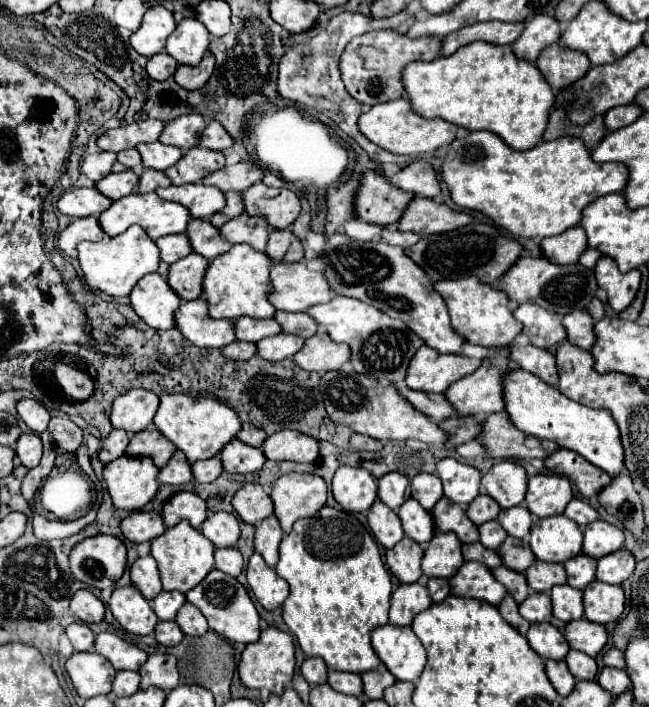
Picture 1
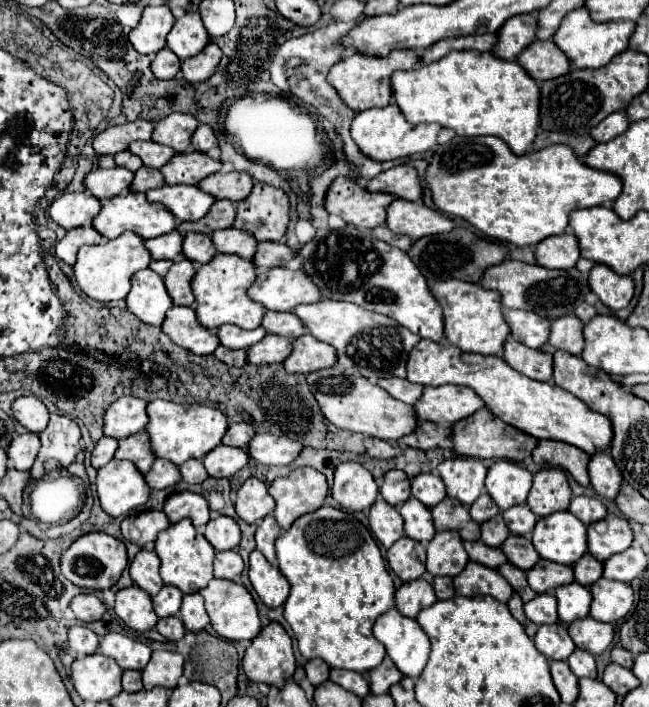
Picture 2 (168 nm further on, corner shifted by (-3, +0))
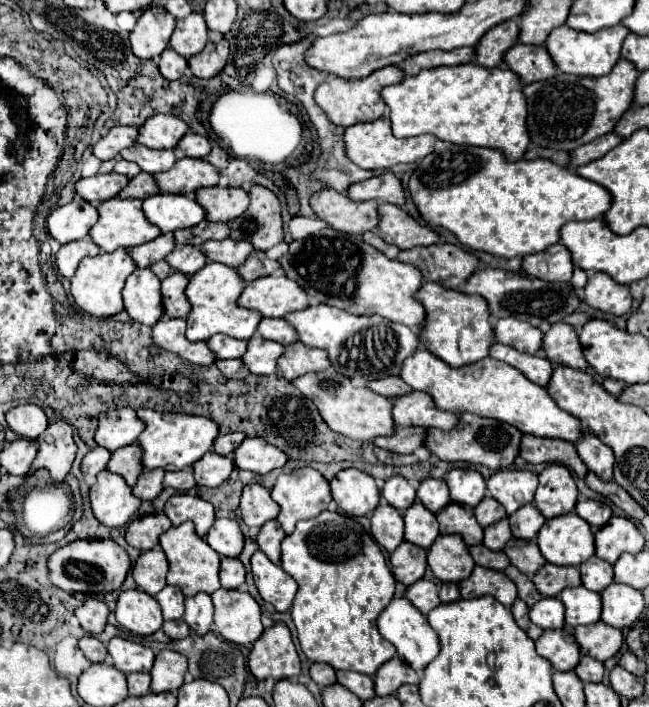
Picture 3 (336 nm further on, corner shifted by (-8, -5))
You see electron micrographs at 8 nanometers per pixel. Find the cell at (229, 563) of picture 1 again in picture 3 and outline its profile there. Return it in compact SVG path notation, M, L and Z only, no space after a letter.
M222 557L222 567L220 567L220 581L222 587L226 589L238 589L244 585L244 575L246 569L240 559L236 557Z

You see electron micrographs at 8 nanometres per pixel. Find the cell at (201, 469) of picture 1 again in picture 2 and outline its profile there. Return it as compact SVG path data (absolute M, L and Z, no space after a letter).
M189 460L187 464L181 464L179 474L181 474L181 480L187 482L187 484L201 484L203 480L209 478L199 460Z

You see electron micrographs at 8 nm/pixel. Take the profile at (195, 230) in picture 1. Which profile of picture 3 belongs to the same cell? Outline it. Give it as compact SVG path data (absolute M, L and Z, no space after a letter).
M184 245L184 247L176 247L166 261L172 265L174 271L186 273L186 275L194 275L196 271L200 271L206 265L206 255L200 247L192 247L192 245Z

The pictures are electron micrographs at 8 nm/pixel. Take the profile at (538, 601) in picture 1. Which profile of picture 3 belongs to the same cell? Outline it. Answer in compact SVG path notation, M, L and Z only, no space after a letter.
M544 597L530 609L530 619L542 629L562 629L564 625L564 603L558 597Z

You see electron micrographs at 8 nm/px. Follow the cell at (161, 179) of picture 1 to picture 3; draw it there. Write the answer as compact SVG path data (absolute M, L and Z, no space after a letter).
M140 173L118 195L120 197L146 199L146 197L152 197L152 195L158 195L158 193L160 193L160 187L158 187L156 179L152 175L148 175L148 173Z

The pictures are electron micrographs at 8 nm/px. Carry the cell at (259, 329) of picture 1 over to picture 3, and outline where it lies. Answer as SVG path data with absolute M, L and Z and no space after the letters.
M218 333L208 339L208 345L216 353L216 359L240 359L246 353L248 343Z

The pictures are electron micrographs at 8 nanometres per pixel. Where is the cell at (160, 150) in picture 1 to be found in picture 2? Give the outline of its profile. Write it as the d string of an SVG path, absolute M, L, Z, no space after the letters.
M149 140L131 142L127 150L133 152L135 156L139 156L143 160L143 164L149 166L149 168L161 168L161 166L165 166L175 156L173 148L167 148L167 146L149 142Z

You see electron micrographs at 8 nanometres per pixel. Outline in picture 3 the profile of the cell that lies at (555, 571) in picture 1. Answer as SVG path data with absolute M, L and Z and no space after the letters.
M546 563L532 577L532 583L544 597L558 597L562 589L580 585L580 571L578 567L560 567L560 565Z

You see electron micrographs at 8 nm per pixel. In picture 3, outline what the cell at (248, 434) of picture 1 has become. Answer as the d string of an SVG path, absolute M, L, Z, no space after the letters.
M228 433L228 435L220 435L216 439L216 445L214 445L214 451L224 455L224 457L232 457L236 447L246 439L244 433Z

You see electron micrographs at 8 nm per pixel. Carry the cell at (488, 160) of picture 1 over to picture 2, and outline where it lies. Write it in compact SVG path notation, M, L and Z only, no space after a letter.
M453 136L451 142L435 150L425 170L425 184L429 186L433 204L439 212L467 220L489 240L511 242L515 246L535 246L551 234L563 234L569 226L569 212L577 208L609 206L615 196L621 194L621 182L617 176L587 168L571 152L571 148L563 144L553 144L539 152L527 152L517 156L497 136Z

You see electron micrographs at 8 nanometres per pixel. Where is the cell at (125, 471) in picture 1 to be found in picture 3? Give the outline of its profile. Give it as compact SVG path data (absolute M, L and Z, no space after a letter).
M102 471L90 487L90 503L96 519L106 527L122 527L138 511L140 499L118 473Z

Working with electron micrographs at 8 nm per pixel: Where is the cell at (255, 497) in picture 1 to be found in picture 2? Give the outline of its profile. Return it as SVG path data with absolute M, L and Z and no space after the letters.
M249 478L243 482L243 486L237 490L237 500L235 500L235 510L241 520L247 524L255 524L269 516L275 508L275 500L269 496L267 486L257 480Z

